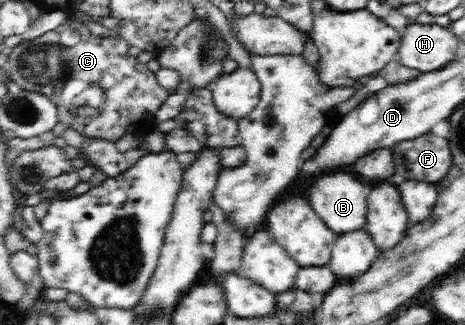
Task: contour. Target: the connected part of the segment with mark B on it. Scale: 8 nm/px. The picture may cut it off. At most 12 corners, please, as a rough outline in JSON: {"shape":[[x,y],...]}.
{"shape":[[348,169],[313,178],[307,200],[336,235],[365,230],[375,184]]}

